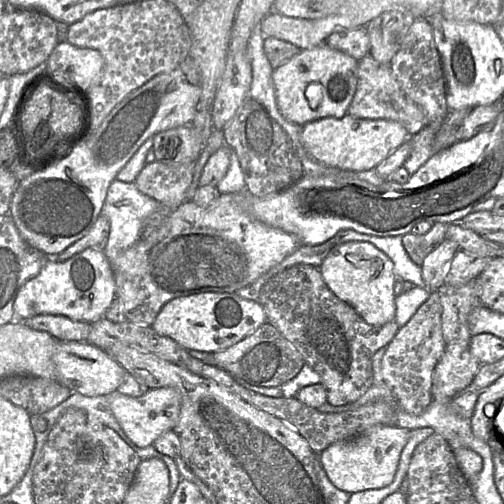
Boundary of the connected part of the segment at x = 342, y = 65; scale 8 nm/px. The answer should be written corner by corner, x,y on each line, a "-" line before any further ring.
322,43
301,49
296,55
274,68
272,80
279,111
287,120
299,125
325,118
342,118
357,88
358,61
345,52

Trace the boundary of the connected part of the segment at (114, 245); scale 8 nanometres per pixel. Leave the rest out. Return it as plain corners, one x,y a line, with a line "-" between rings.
115,179
111,183
102,209
102,215
110,221
110,233
104,249
109,261
115,259
143,237
144,221
158,211
160,206
158,201
140,192
135,182
122,182

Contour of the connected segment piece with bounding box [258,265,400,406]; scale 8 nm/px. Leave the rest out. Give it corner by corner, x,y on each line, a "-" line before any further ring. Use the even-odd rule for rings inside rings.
311,265
291,266
271,277
263,285
258,302
264,309
266,321
291,342
304,363
318,373
326,391
327,402
332,406
345,405
359,399
373,385
372,357
378,349
391,342
400,328
394,320
380,326
366,323
349,304
329,289
320,269

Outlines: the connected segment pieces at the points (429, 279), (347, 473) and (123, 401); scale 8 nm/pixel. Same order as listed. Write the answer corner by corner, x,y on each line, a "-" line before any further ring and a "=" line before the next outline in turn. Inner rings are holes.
445,238
437,248
427,255
421,268
425,287
429,291
436,291
445,284
450,263
459,250
455,241
=
377,425
346,441
331,444
319,456
320,465
340,490
354,493
381,488
394,478
400,454
409,439
410,430
397,426
=
173,388
149,389
140,397
129,397
118,391
108,395
110,409
125,435
139,448
152,446
164,432
173,430
180,414
180,395

